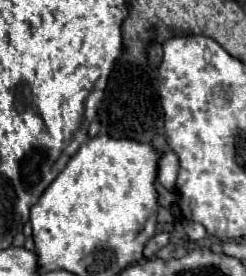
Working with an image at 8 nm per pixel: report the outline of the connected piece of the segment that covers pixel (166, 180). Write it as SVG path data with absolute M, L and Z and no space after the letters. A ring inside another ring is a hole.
M173 151L163 153L161 163L159 163L159 183L173 191L175 189L175 179L177 179L177 171L179 171L179 159Z

